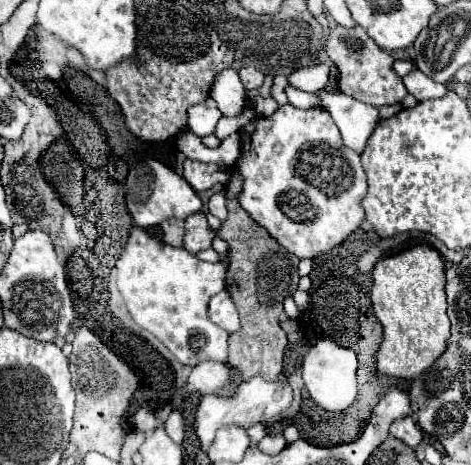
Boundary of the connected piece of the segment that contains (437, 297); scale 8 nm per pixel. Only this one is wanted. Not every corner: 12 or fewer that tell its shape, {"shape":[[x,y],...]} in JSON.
{"shape":[[431,246],[381,258],[377,370],[423,374],[447,350],[445,264]]}

